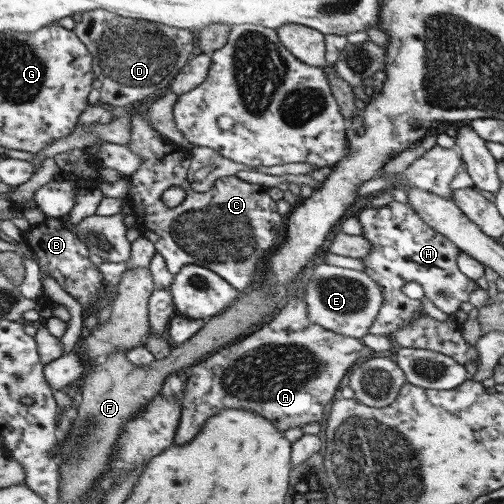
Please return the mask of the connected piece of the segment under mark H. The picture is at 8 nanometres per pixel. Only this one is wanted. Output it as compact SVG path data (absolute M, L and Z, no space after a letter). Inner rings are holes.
M393 200L378 208L368 206L356 218L361 224L360 236L371 243L368 255L360 259L362 271L379 287L383 302L366 334L391 338L396 330L424 313L420 299L409 299L401 291L401 286L407 282L419 284L423 298L447 315L459 310L459 306L469 300L469 294L476 288L474 281L457 268L456 258L460 250L429 228L409 205Z

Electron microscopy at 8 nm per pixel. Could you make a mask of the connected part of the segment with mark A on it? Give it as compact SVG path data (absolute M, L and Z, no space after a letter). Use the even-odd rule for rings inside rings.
M291 297L282 304L268 323L255 332L193 364L184 388L184 412L174 445L191 444L193 438L201 432L205 420L225 408L256 412L272 420L281 432L310 422L319 422L323 418L325 404L331 402L335 388L339 388L339 382L347 374L347 370L354 366L357 360L367 359L371 354L372 350L367 348L361 339L343 336L309 322L303 299Z

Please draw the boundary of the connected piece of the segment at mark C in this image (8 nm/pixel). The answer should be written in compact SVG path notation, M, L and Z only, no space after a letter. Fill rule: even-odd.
M145 111L135 112L130 116L130 144L128 148L142 158L142 165L135 174L130 175L132 187L128 194L132 214L136 218L136 227L140 235L153 243L155 250L165 257L168 269L176 275L186 264L203 265L224 277L235 288L245 290L257 278L262 270L263 258L287 242L287 215L277 212L277 202L268 193L268 188L259 184L245 182L237 176L223 177L217 180L209 192L199 193L188 184L188 172L192 166L190 156L184 154L185 148L163 135L154 127L150 116ZM172 186L185 189L185 200L171 208L165 200L165 194Z

